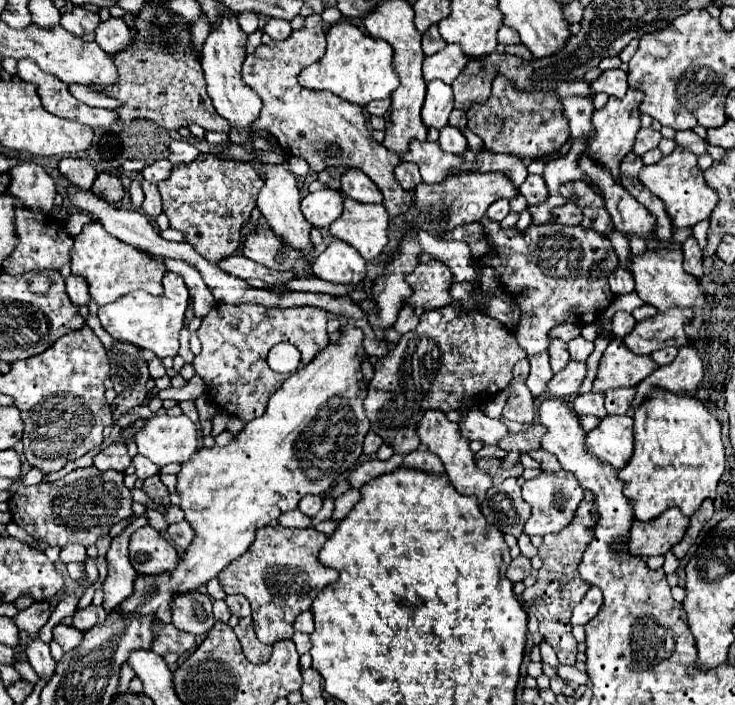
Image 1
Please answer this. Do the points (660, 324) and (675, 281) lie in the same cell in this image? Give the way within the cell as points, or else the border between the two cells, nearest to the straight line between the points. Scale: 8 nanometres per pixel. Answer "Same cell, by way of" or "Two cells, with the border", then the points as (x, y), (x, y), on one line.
Two cells, with the border (658, 312), (668, 311), (672, 308), (692, 310), (694, 312), (694, 321), (689, 326), (686, 326), (685, 329), (686, 334), (689, 334), (692, 340)

